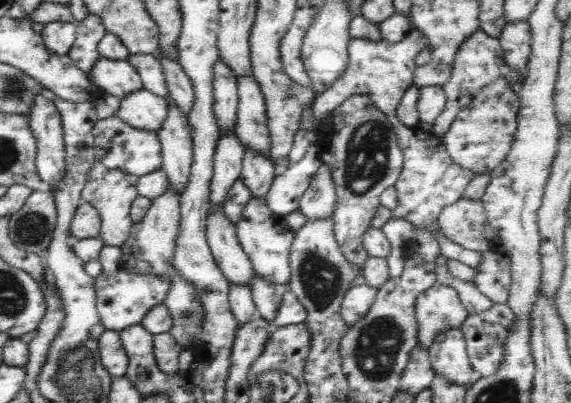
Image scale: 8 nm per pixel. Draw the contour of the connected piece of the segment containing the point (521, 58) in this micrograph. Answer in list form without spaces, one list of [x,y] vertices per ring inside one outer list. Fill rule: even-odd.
[[[510,22],[506,24],[498,38],[500,48],[504,51],[504,67],[516,71],[524,84],[531,53],[531,30],[527,22]]]

